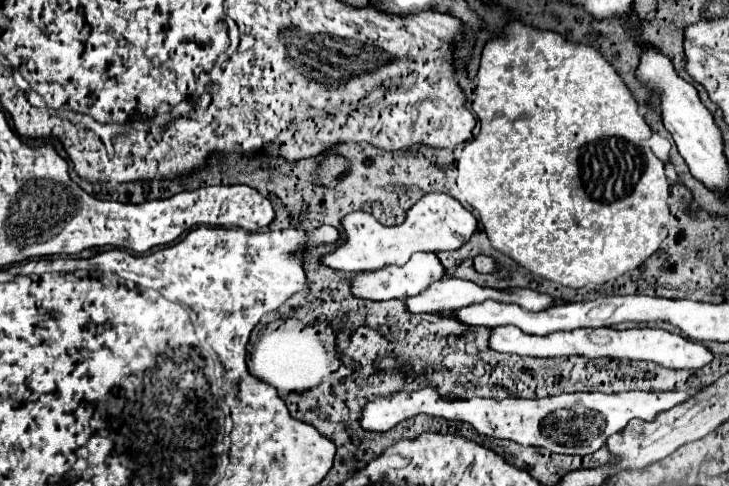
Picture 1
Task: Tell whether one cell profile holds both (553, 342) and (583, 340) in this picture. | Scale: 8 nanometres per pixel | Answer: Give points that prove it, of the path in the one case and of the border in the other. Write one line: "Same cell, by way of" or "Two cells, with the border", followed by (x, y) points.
Same cell, by way of (568, 339)

